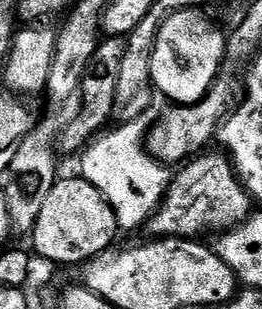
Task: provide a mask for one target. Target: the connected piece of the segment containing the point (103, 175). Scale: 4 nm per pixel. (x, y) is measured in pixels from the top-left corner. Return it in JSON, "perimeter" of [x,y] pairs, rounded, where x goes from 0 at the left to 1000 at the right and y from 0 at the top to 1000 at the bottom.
{"perimeter":[[[500,379],[489,398],[458,411],[427,408],[397,421],[309,502],[313,576],[344,586],[378,615],[385,638],[416,650],[473,751],[515,748],[557,725],[618,657],[637,628],[637,595],[660,576],[656,557],[561,492],[553,453],[569,398],[531,382],[546,379]]]}

